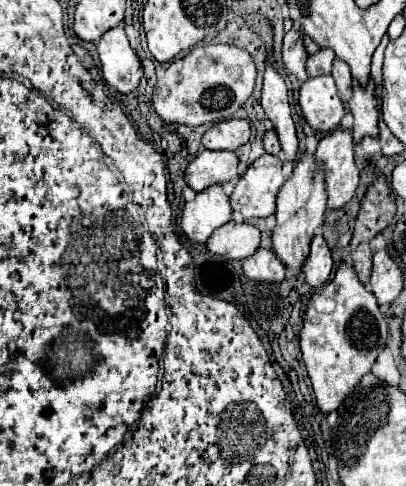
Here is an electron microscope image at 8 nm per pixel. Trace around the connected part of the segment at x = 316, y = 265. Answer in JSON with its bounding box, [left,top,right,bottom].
[303,232,333,288]

